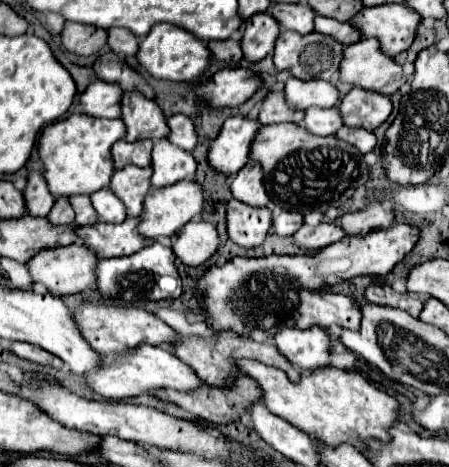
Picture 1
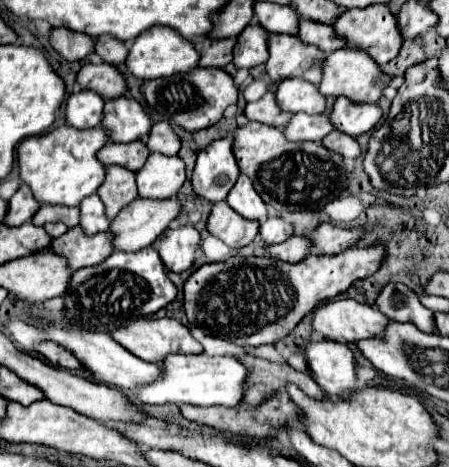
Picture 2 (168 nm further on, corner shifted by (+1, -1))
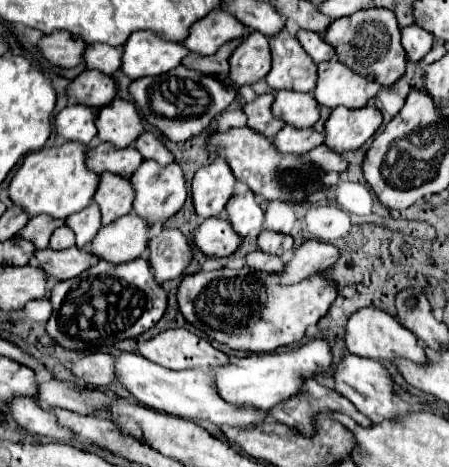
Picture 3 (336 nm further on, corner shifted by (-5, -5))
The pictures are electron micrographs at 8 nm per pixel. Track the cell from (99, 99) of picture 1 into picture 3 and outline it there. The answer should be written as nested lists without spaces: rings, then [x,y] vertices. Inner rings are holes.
[[[67,105],[55,117],[55,133],[65,141],[79,141],[89,145],[97,135],[95,129],[95,109],[85,105]]]

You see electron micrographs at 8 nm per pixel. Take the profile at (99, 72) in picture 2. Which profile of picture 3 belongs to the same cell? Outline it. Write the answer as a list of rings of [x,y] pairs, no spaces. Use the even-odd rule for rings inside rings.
[[[83,71],[67,85],[67,97],[73,99],[79,105],[101,109],[103,105],[109,105],[117,95],[115,81],[109,75],[103,75],[99,71]]]

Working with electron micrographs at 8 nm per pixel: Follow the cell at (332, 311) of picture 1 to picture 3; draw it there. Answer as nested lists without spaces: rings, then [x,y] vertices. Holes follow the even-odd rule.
[[[375,307],[359,309],[357,313],[353,313],[349,317],[347,333],[345,333],[345,347],[353,355],[375,359],[375,361],[395,363],[397,359],[409,359],[417,365],[427,363],[425,347],[417,341],[417,337],[411,331],[407,331],[395,317],[391,317],[389,313],[385,313],[381,309],[375,309]]]

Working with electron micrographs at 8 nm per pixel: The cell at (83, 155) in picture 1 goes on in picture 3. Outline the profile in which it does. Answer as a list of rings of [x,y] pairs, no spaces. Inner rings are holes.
[[[75,141],[29,153],[9,183],[9,199],[29,217],[45,213],[55,219],[67,219],[69,215],[81,211],[91,203],[95,185],[99,183],[99,175],[89,171],[85,165],[85,153],[87,147]]]

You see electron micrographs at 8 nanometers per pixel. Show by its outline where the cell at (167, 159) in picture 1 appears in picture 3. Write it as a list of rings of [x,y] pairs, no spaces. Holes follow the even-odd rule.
[[[143,161],[129,181],[135,187],[133,213],[143,217],[149,227],[153,227],[155,223],[165,223],[169,217],[173,217],[183,207],[187,199],[185,175],[177,163],[161,167],[161,165],[155,165],[155,161]]]

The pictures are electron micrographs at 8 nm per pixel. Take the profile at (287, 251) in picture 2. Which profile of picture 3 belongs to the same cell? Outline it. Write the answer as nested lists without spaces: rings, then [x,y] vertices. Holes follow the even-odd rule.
[[[253,251],[249,255],[245,255],[245,267],[253,269],[253,271],[263,271],[263,273],[279,273],[283,269],[283,259],[279,257],[271,257],[267,253],[259,253]]]

